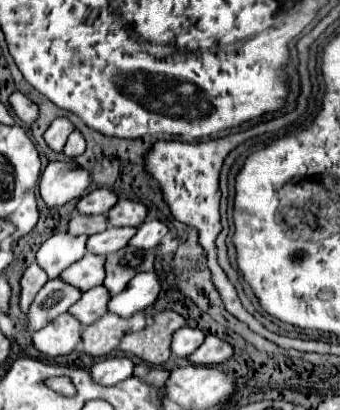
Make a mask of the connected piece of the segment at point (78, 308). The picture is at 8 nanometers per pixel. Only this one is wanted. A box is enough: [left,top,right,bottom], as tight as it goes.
[69,285,111,325]

